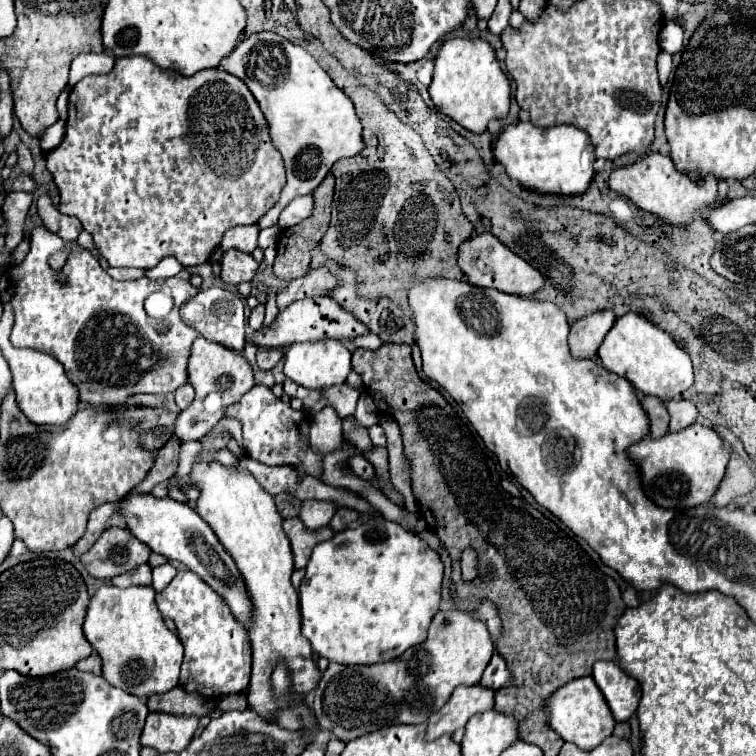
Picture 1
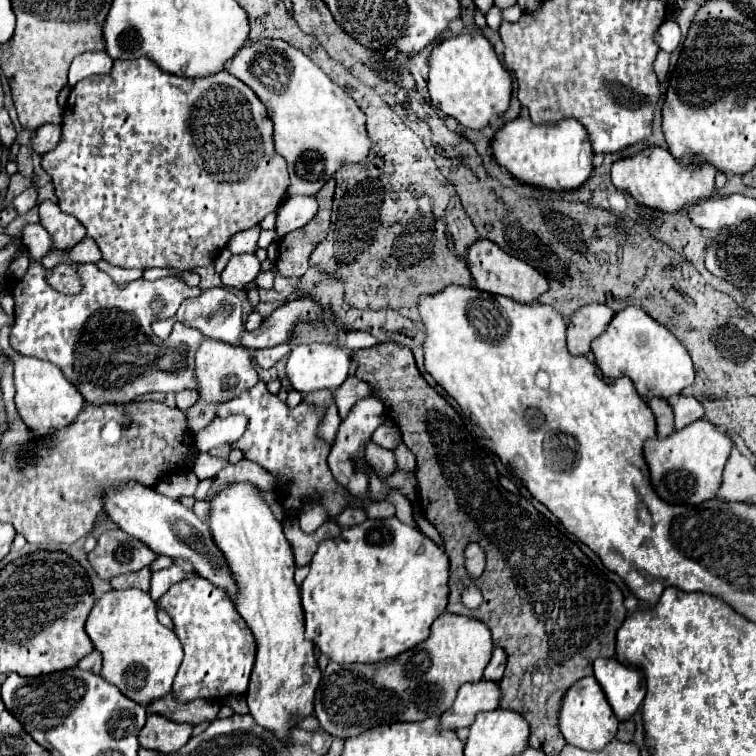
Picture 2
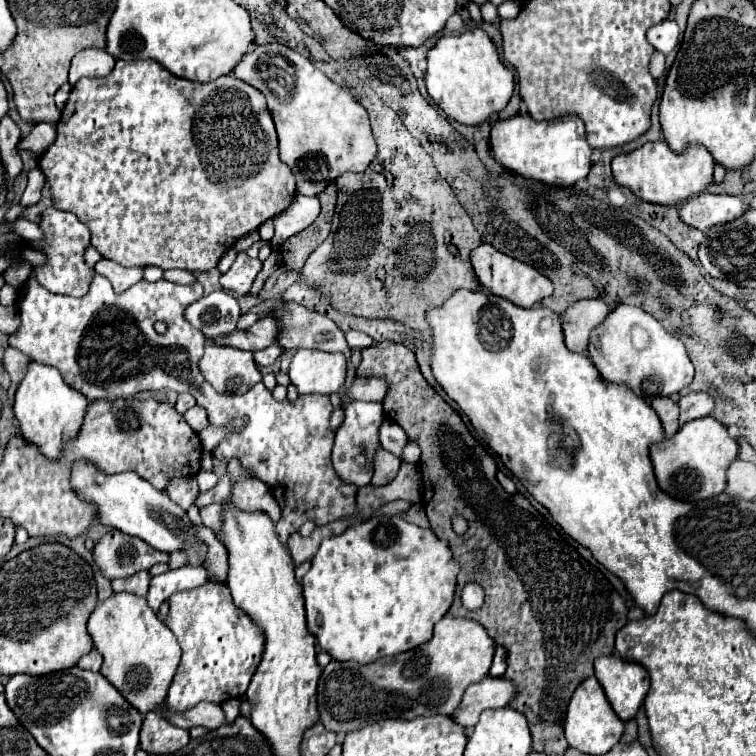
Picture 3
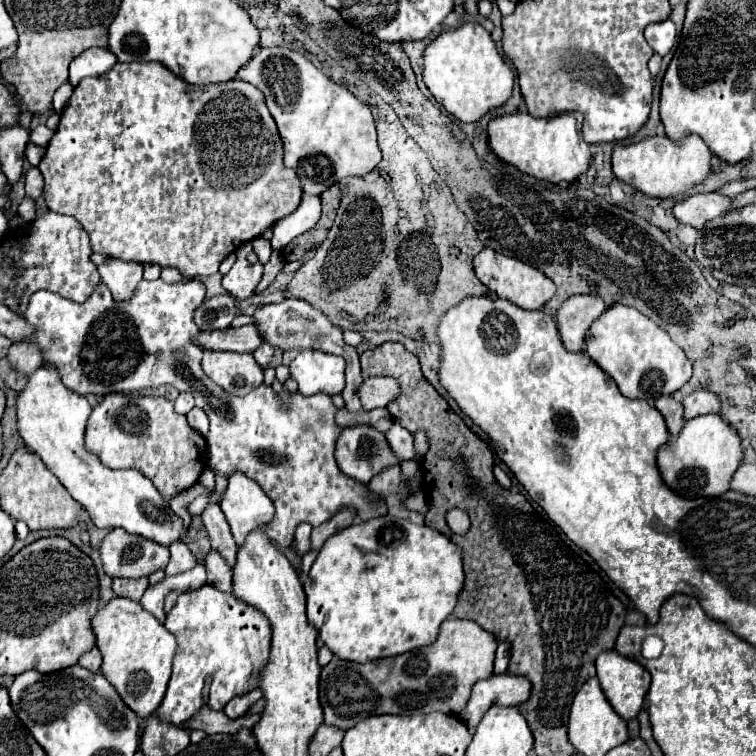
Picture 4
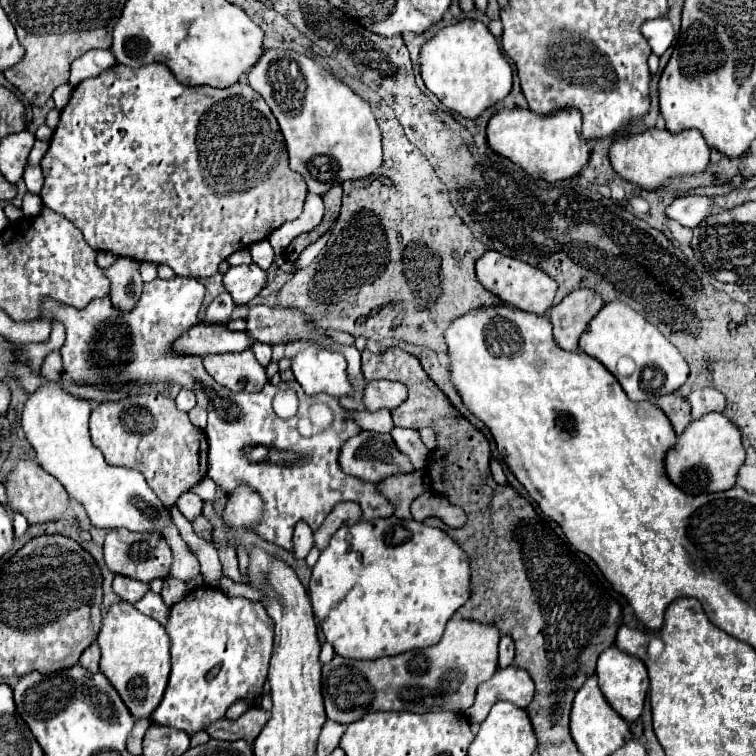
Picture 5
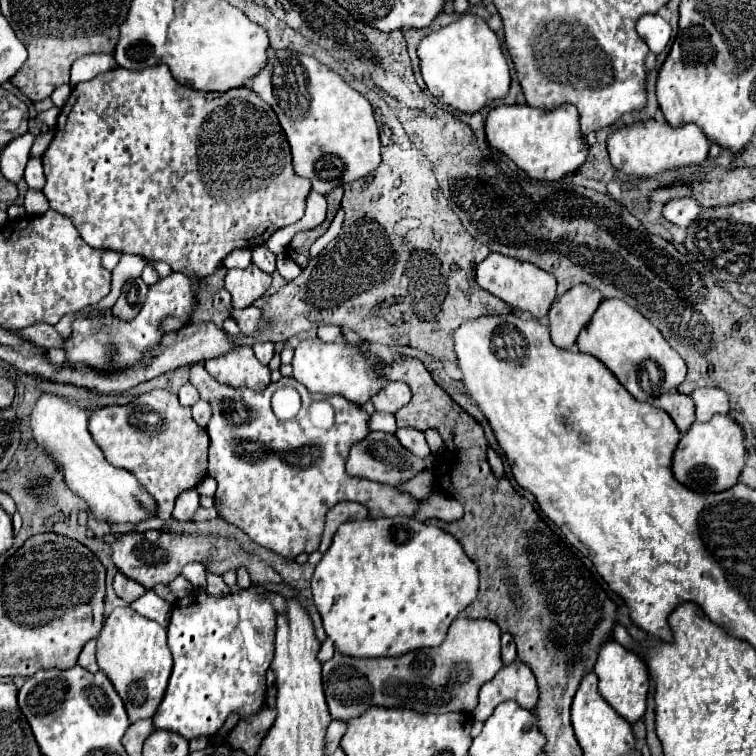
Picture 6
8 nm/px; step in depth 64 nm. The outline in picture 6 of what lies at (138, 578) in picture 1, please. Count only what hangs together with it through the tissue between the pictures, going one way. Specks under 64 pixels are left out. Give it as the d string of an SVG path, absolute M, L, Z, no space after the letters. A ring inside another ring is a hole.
M120 572L114 576L114 590L116 590L116 594L118 594L122 600L126 600L128 604L134 602L134 600L138 600L138 598L146 592L144 586L136 584L134 580L128 580L128 578L126 578L124 574L120 574Z

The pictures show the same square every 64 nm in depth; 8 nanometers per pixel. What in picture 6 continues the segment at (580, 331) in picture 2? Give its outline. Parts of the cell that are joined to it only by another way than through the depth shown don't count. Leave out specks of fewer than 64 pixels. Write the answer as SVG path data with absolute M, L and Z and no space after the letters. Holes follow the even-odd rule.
M576 284L564 296L556 298L548 312L552 342L558 348L574 348L580 330L588 324L600 302L600 292L588 288L588 284Z

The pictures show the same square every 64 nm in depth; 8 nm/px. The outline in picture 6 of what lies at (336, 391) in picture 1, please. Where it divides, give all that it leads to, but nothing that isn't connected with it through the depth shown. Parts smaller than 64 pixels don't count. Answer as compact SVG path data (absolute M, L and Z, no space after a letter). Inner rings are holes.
M388 382L384 386L384 390L380 390L372 398L372 404L376 406L376 410L396 414L402 406L406 406L410 402L410 398L412 398L412 392L410 392L408 384L404 384L404 382Z

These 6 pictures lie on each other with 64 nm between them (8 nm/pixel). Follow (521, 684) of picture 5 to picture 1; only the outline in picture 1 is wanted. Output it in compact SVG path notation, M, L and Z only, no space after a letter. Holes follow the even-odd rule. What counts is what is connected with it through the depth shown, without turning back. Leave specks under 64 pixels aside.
M458 686L446 706L432 714L428 720L426 738L434 740L442 734L452 734L458 728L464 728L466 722L484 710L494 708L494 692L492 688L476 686Z

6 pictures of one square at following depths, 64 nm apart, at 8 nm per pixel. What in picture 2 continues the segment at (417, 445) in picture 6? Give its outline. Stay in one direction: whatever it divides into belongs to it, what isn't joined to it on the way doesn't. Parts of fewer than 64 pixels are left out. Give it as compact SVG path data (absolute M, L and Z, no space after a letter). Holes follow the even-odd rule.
M380 424L372 436L372 442L382 446L382 448L388 448L388 450L396 450L396 446L402 442L402 434L400 430L394 426L394 424Z

